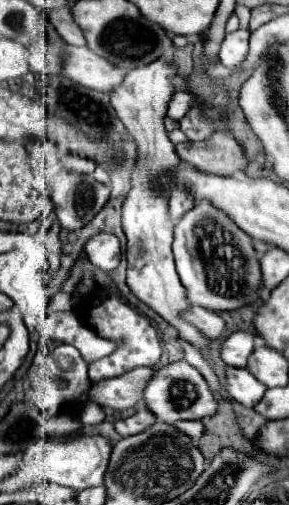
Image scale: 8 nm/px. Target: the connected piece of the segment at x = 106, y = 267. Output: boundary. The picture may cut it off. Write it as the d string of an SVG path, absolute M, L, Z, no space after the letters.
M97 233L91 237L85 245L87 259L101 271L113 271L121 261L121 249L119 239L109 233Z

